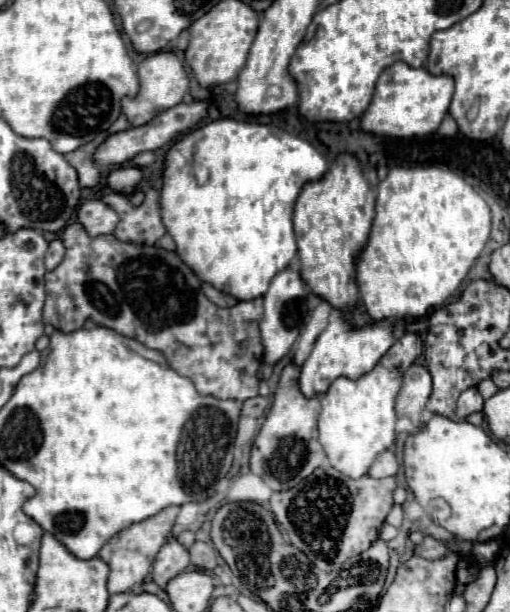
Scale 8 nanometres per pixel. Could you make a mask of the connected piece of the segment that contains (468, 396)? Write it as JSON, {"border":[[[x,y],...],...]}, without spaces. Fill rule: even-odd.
{"border":[[[469,388],[459,396],[459,400],[457,400],[457,418],[459,420],[465,420],[469,414],[481,412],[481,410],[483,410],[483,398],[477,392],[477,388]]]}

